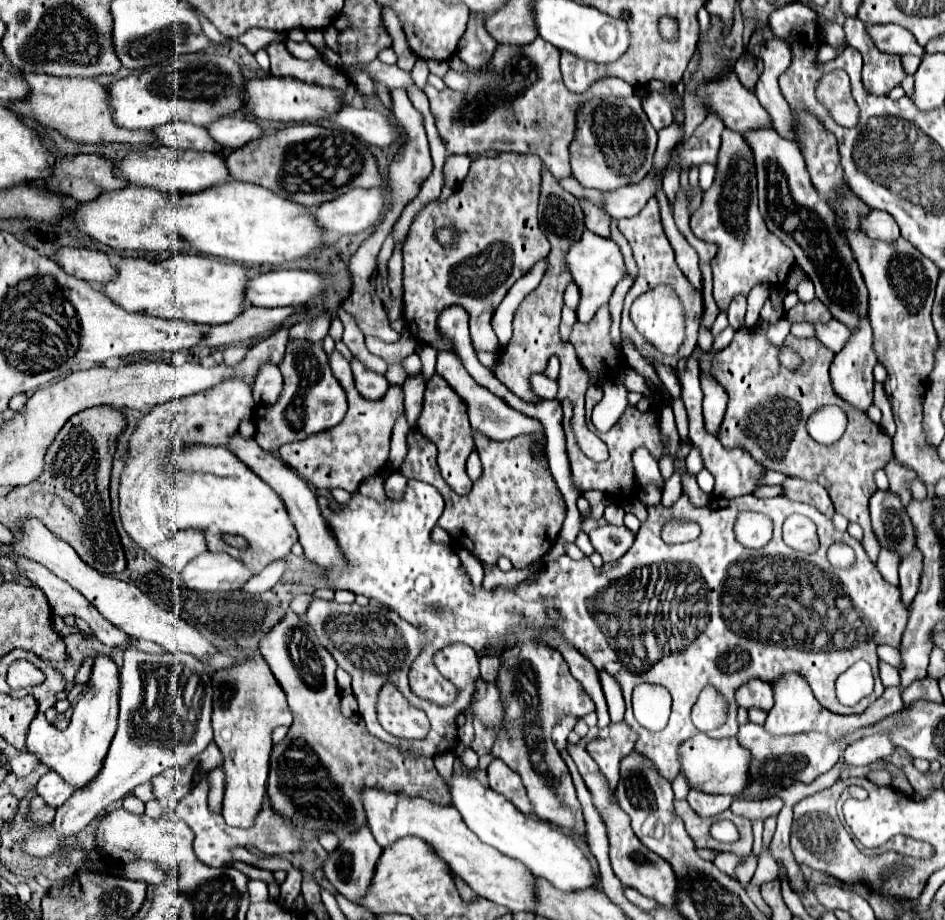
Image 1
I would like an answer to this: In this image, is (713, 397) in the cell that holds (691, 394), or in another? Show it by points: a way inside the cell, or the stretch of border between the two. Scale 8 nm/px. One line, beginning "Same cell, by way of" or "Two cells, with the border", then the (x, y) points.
Two cells, with the border (701, 377), (699, 377), (699, 379), (701, 389), (703, 392), (704, 424), (705, 427), (708, 429), (708, 432), (710, 432), (710, 434), (717, 435)

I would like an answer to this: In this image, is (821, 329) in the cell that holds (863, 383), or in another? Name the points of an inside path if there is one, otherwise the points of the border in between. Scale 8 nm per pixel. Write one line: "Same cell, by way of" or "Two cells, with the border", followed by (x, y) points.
Two cells, with the border (834, 356), (838, 352), (840, 352), (842, 348), (844, 348), (846, 342), (848, 342), (848, 340), (850, 339), (851, 329)

